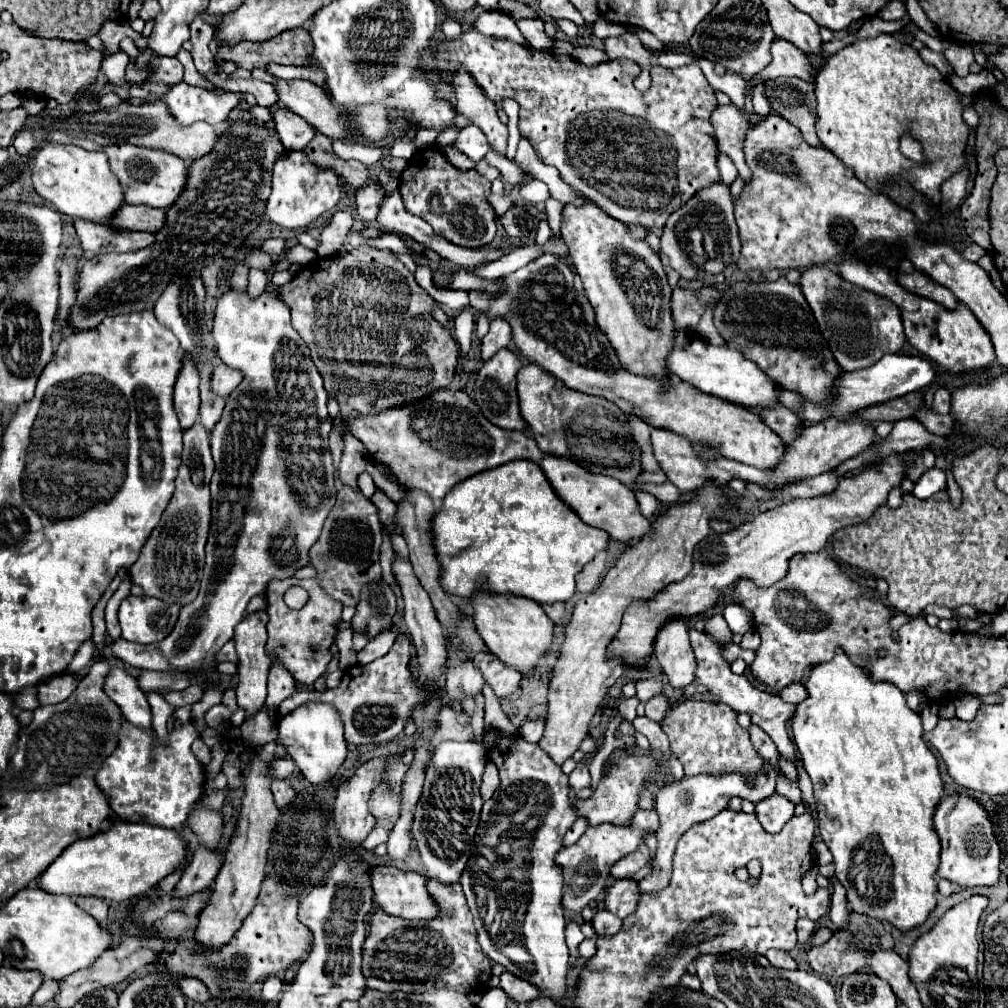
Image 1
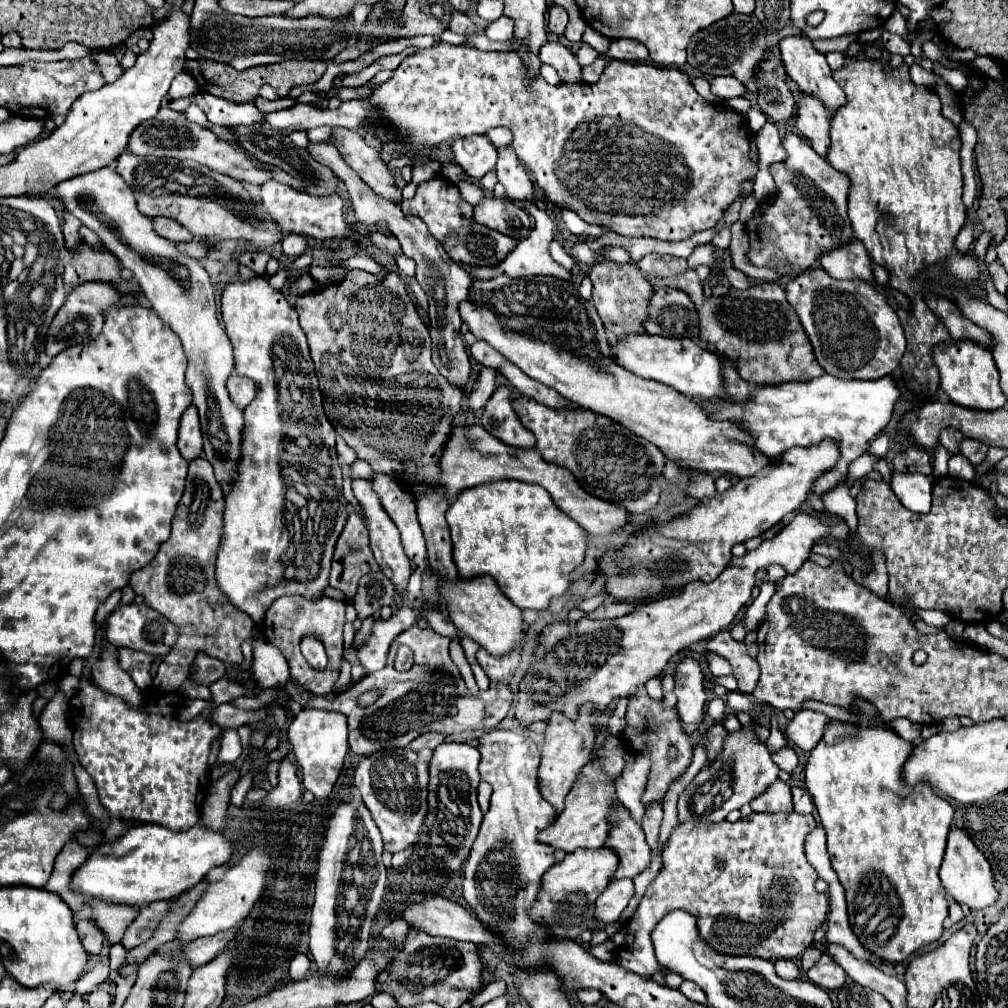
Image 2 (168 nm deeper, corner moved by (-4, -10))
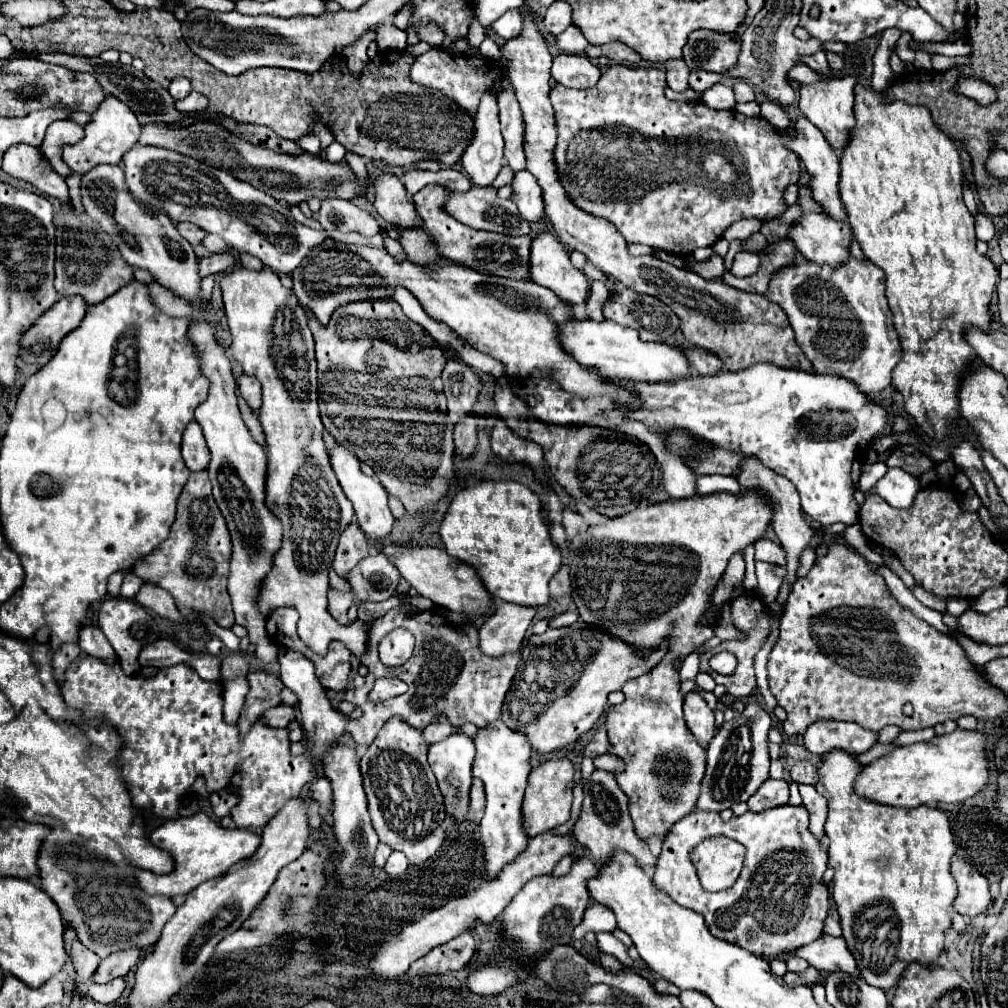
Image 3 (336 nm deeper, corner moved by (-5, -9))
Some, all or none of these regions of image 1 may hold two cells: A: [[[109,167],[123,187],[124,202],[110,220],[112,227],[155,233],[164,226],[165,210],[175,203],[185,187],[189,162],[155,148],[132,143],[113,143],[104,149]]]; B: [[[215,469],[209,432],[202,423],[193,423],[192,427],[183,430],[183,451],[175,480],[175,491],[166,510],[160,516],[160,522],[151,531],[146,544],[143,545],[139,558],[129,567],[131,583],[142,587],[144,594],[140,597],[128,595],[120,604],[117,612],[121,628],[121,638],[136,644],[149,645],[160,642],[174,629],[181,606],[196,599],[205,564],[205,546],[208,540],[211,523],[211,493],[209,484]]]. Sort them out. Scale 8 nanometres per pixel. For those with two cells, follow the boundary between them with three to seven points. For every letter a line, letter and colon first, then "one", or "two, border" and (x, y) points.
A: two, border (124, 202), (130, 204), (143, 203), (165, 209)
B: two, border (144, 594), (161, 598), (165, 602), (177, 603), (180, 606)

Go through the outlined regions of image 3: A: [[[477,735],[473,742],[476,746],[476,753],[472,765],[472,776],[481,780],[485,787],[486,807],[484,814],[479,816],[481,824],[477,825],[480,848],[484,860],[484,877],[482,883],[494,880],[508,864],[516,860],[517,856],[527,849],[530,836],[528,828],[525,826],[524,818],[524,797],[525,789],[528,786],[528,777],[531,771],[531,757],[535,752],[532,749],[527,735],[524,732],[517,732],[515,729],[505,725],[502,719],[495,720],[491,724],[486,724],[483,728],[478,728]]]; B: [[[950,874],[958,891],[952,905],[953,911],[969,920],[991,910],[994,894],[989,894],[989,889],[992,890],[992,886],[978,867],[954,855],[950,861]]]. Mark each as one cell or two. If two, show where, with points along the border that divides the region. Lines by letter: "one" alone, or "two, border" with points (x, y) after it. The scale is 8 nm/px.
A: one
B: one

